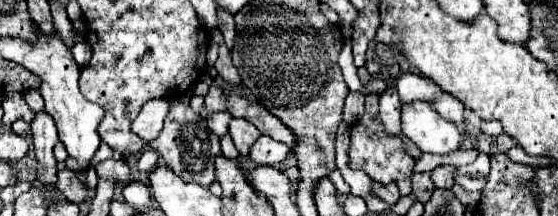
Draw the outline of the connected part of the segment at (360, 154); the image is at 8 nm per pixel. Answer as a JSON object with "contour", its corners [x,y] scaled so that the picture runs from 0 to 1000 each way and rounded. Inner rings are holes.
{"contour":[[[661,435],[661,454],[654,454],[654,528],[636,583],[629,583],[625,639],[629,639],[629,667],[625,667],[622,722],[625,722],[625,769],[633,787],[651,787],[665,815],[665,833],[683,843],[683,852],[708,843],[719,907],[737,898],[737,806],[740,806],[744,731],[729,713],[719,639],[694,620],[690,593],[683,583],[679,444],[676,435]]]}

